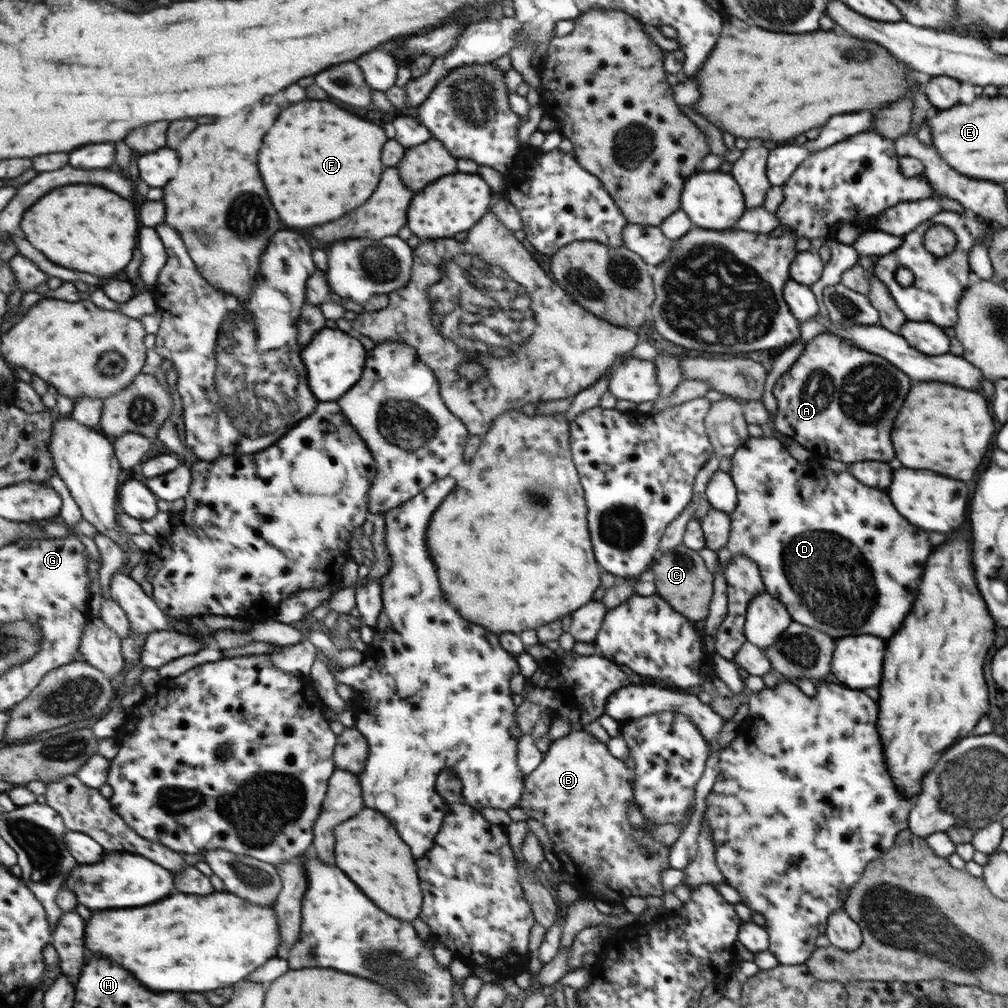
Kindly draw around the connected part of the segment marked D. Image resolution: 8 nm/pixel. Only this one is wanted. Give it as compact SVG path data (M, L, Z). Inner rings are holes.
M773 437L747 438L730 458L728 474L734 481L738 502L728 514L730 530L727 544L716 552L720 569L713 574L713 600L704 618L705 634L712 636L726 613L724 566L730 558L744 556L758 566L766 593L778 599L795 622L821 630L833 638L857 634L875 634L879 638L893 636L915 600L919 578L924 570L919 566L925 564L933 550L927 534L899 516L887 492L865 486L847 472L824 471L813 460L797 462Z

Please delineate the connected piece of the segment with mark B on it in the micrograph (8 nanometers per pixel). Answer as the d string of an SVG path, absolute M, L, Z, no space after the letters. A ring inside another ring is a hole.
M571 730L565 736L550 742L537 768L525 776L525 788L522 790L518 808L527 814L527 818L537 820L545 827L552 852L558 857L561 873L567 875L568 883L581 894L598 904L623 904L627 897L646 897L663 895L659 873L669 868L670 848L651 837L651 822L645 820L639 829L631 828L627 822L627 808L633 804L631 790L631 770L617 758L613 758L603 742L597 742L588 732Z

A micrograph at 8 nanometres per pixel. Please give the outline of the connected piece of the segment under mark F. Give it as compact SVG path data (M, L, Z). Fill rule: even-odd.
M303 100L283 110L283 118L279 118L275 130L267 134L267 146L263 146L263 154L259 156L263 180L267 182L271 200L279 210L283 222L293 228L319 226L337 220L361 206L371 196L379 180L379 154L383 142L387 139L377 124L371 124L327 100Z

